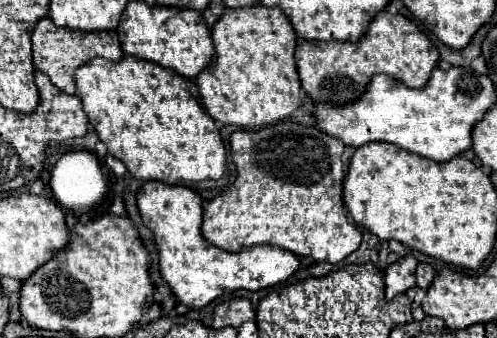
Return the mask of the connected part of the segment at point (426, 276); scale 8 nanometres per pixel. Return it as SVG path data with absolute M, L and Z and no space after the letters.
M420 263L416 267L416 285L422 287L422 289L428 289L432 279L434 279L434 275L436 275L436 269L430 263Z

